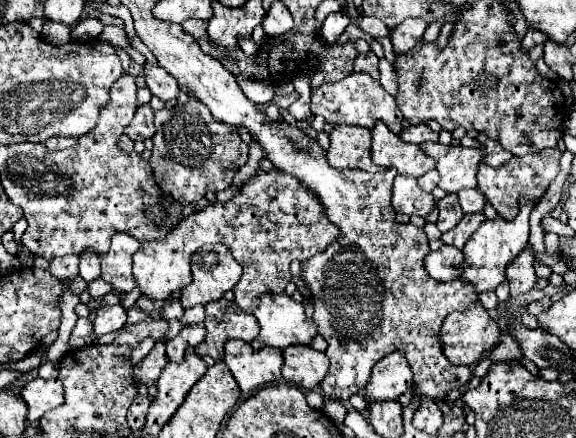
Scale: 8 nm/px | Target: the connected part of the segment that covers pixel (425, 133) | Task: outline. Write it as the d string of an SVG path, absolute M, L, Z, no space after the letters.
M420 123L420 125L414 125L414 127L404 129L404 131L400 133L400 139L402 139L402 141L408 141L408 143L438 142L439 134L432 131L428 125Z

